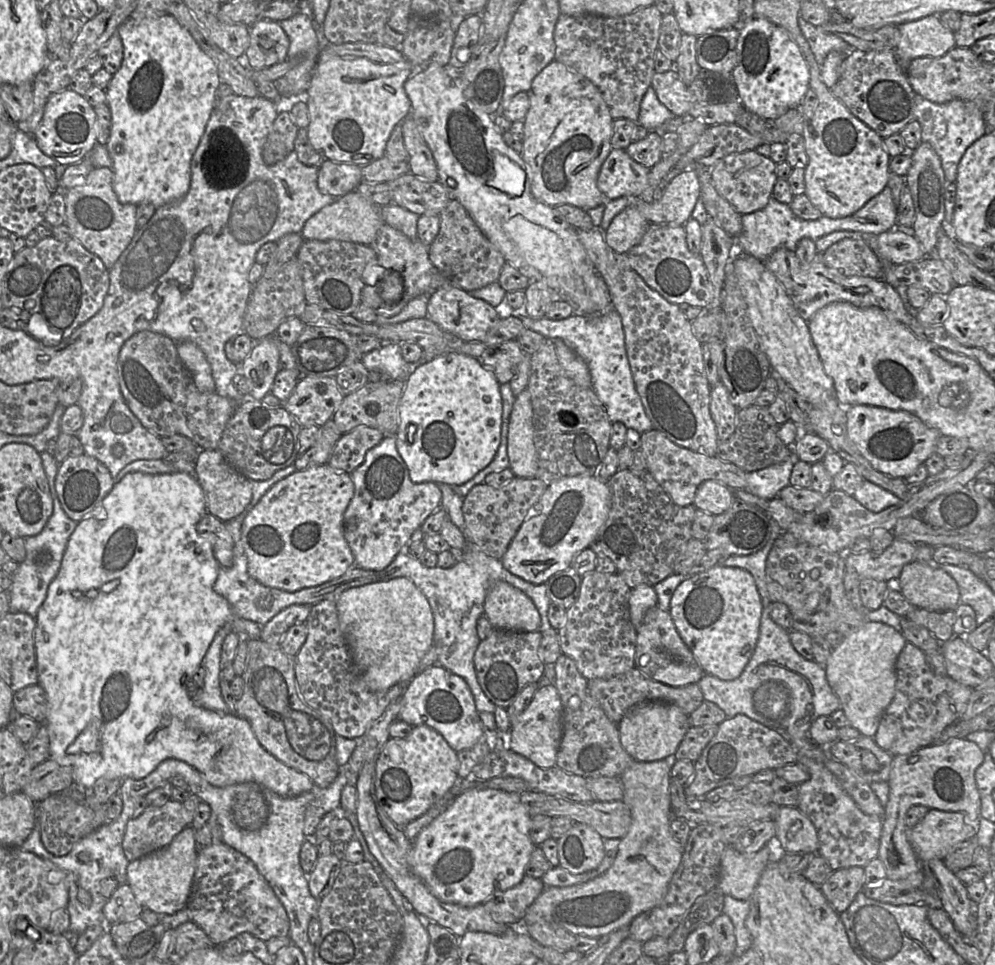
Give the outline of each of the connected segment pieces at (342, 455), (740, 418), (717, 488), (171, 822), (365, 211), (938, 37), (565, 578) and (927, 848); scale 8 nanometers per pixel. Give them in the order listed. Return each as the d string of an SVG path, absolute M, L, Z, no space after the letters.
M358 426L341 436L327 464L338 471L352 473L364 462L366 453L384 437L385 434L378 429Z
M750 406L738 410L735 432L728 440L719 442L716 456L722 461L735 464L747 473L784 462L793 451L792 446L785 445L778 437L779 426L768 407Z
M704 481L697 489L694 506L706 513L719 515L724 513L734 501L733 490L715 481Z
M170 799L162 806L148 805L138 817L132 817L126 824L123 837L123 852L127 860L133 861L167 846L186 827L183 818L183 804Z
M353 190L337 198L333 203L323 207L310 217L300 232L306 240L340 240L363 245L371 245L375 240L380 227L384 224L381 217L381 207L368 198Z
M929 15L919 20L900 24L898 30L900 39L894 52L903 67L914 58L941 57L956 46L954 32L940 21L938 15Z
M572 567L557 572L546 582L547 595L552 603L568 609L579 596L582 577Z
M930 809L919 823L908 831L908 840L920 862L933 859L944 860L954 846L975 837L978 830L979 826L967 823L961 812Z

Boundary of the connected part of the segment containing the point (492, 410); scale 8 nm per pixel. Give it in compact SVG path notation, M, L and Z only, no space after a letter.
M445 353L429 362L419 362L406 381L399 403L399 427L396 445L414 483L462 485L486 468L495 457L501 442L502 397L500 383L478 358Z

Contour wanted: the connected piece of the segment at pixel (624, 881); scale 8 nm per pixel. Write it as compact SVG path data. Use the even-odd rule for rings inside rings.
M634 760L626 768L619 778L623 785L622 801L630 809L632 822L620 841L611 867L585 883L544 888L526 910L522 925L545 920L574 935L598 939L619 927L629 925L636 916L662 901L683 854L683 845L674 838L670 829L673 818L669 792L671 761Z

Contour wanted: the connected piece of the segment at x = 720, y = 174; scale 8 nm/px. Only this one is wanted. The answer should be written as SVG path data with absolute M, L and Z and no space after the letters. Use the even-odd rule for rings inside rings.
M747 150L719 160L711 169L711 177L717 192L743 215L761 210L768 204L778 179L775 168L775 162L769 157L760 155L756 150Z

